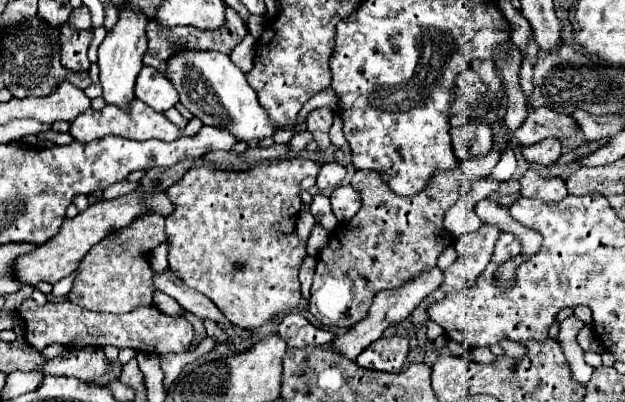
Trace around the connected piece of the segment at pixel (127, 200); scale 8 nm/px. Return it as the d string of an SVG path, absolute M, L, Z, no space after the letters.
M138 189L132 193L126 193L122 197L116 197L112 201L98 201L98 203L90 205L84 213L78 213L74 219L64 219L62 229L56 237L38 245L32 253L18 257L16 259L16 275L22 283L28 283L28 285L36 285L40 281L54 285L60 279L74 273L78 269L82 257L98 241L106 239L110 233L118 233L120 229L124 229L136 217L142 217L144 213L162 213L166 217L172 211L174 211L174 203L166 197L166 193L146 193L146 197L142 197L142 193L138 193Z

